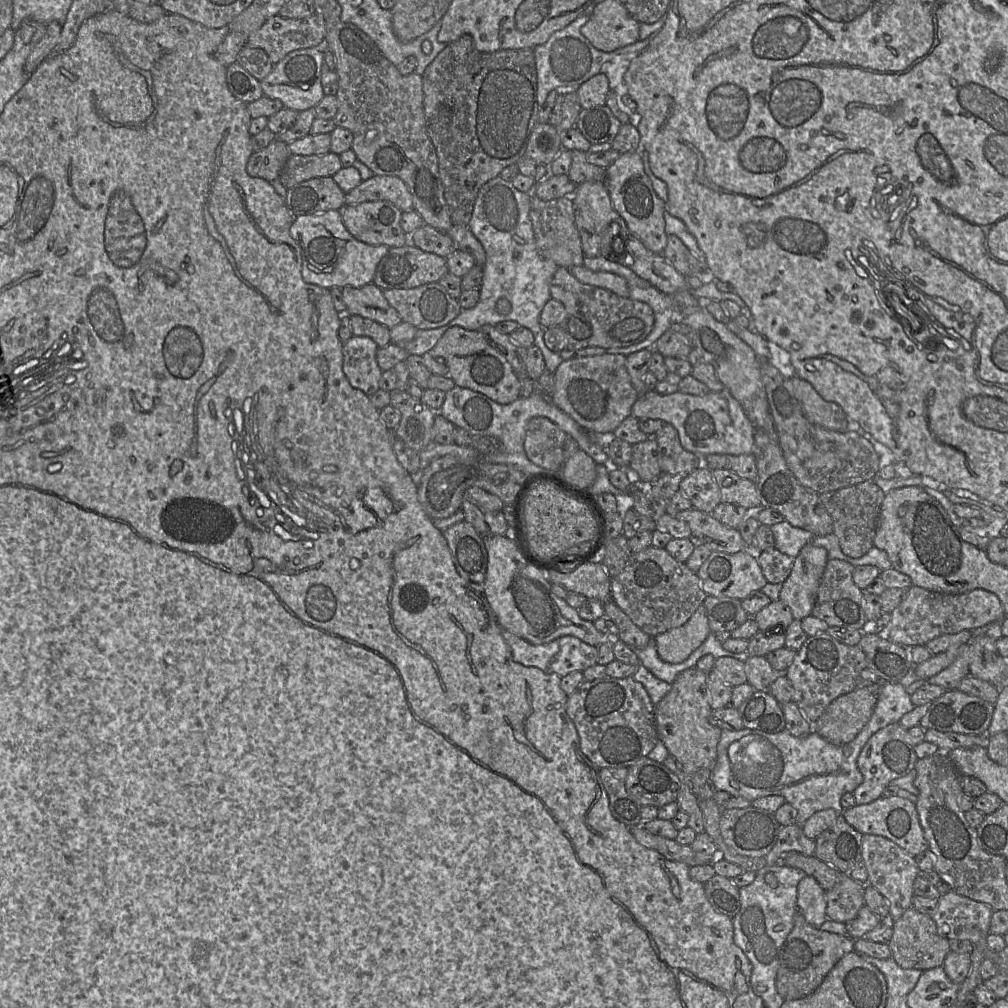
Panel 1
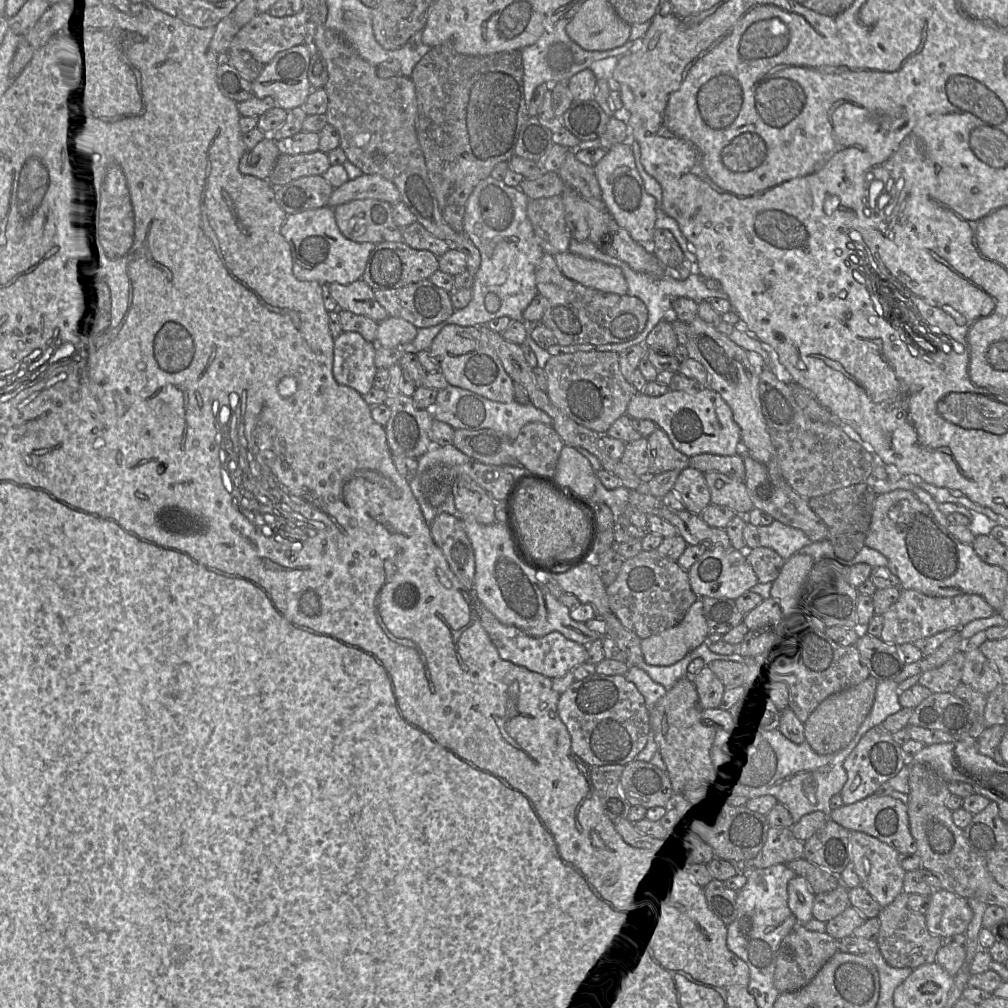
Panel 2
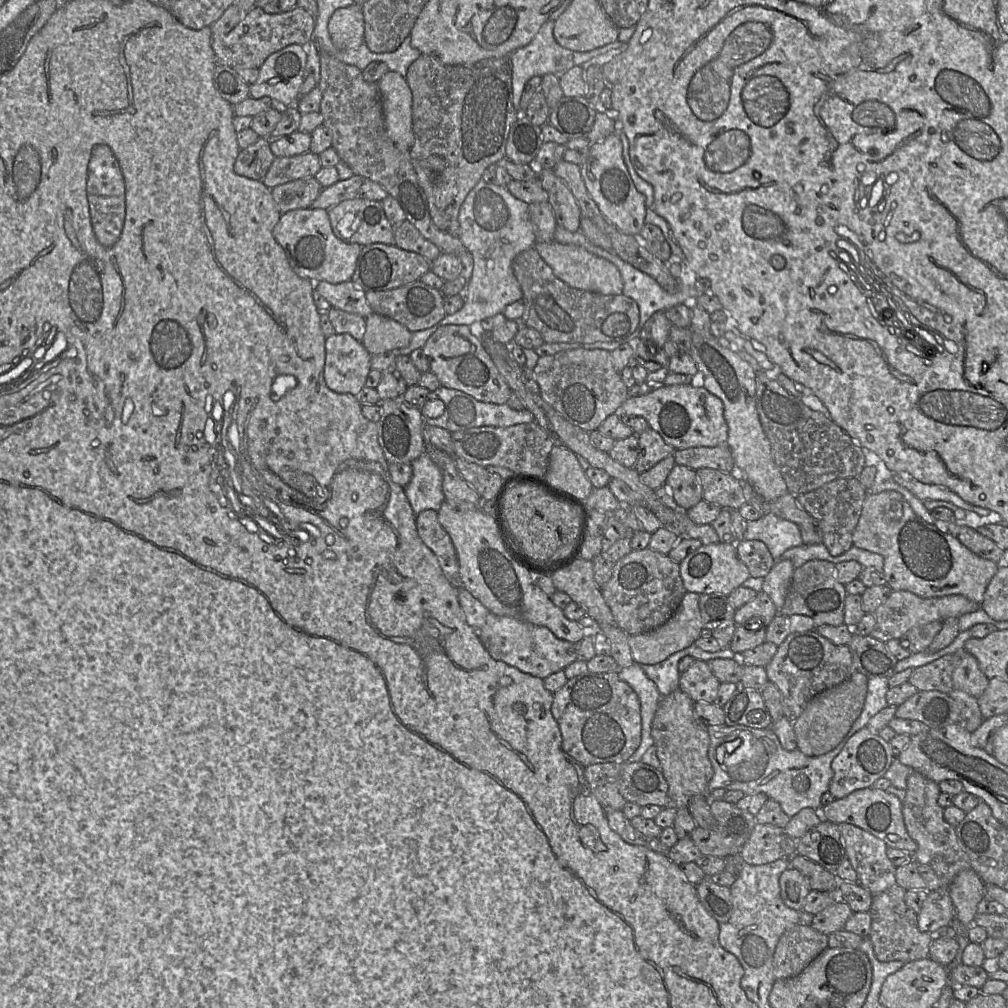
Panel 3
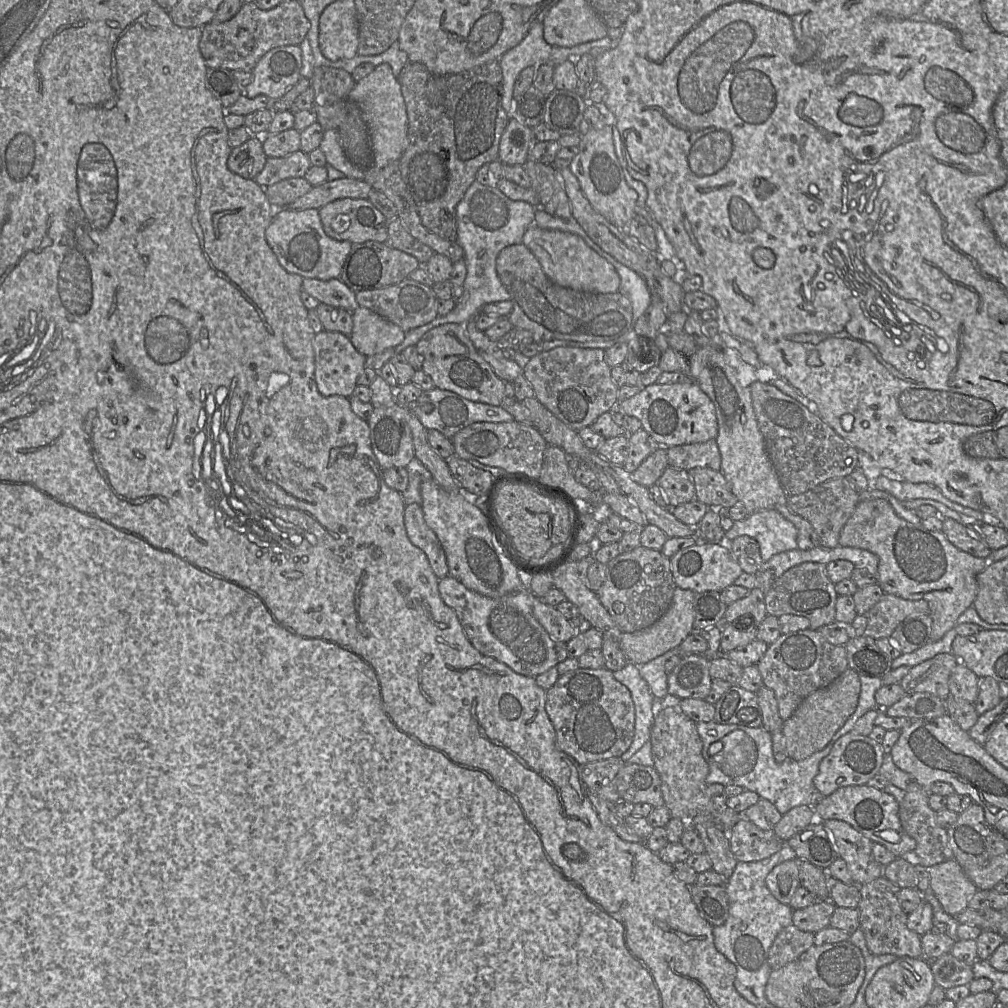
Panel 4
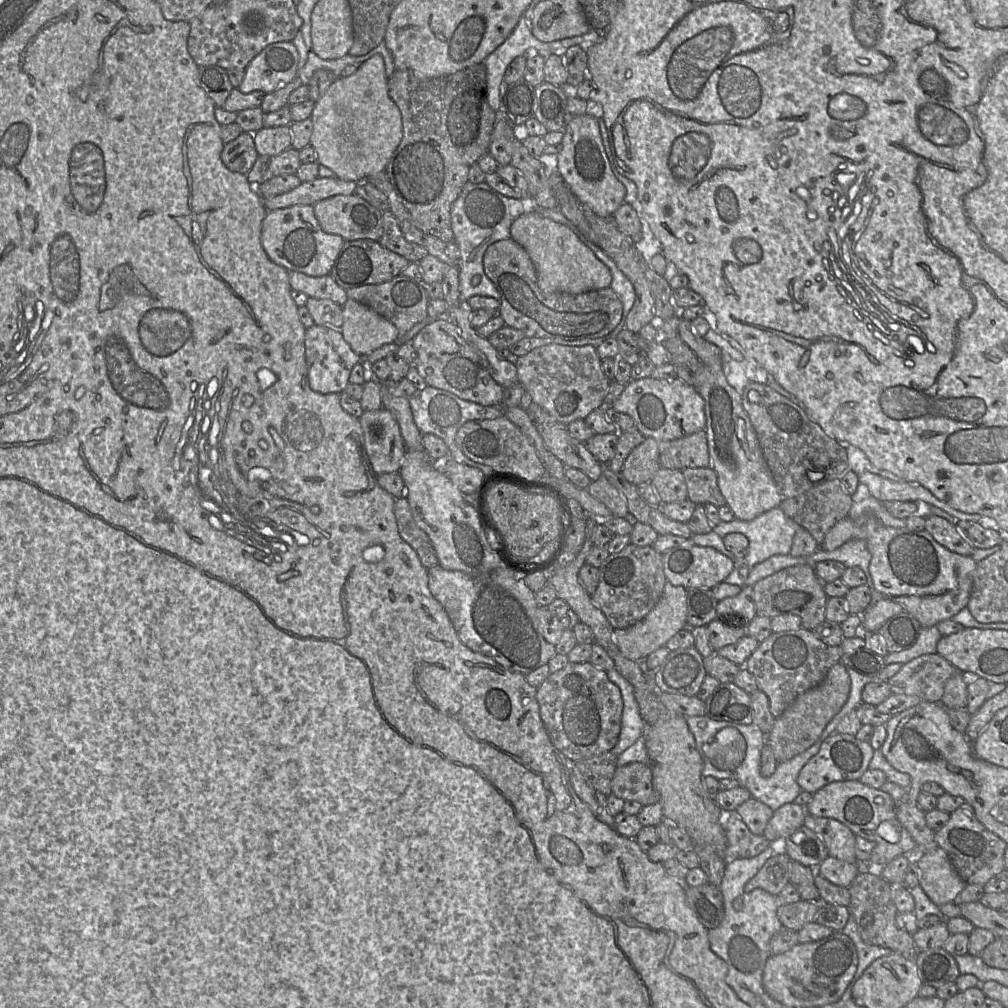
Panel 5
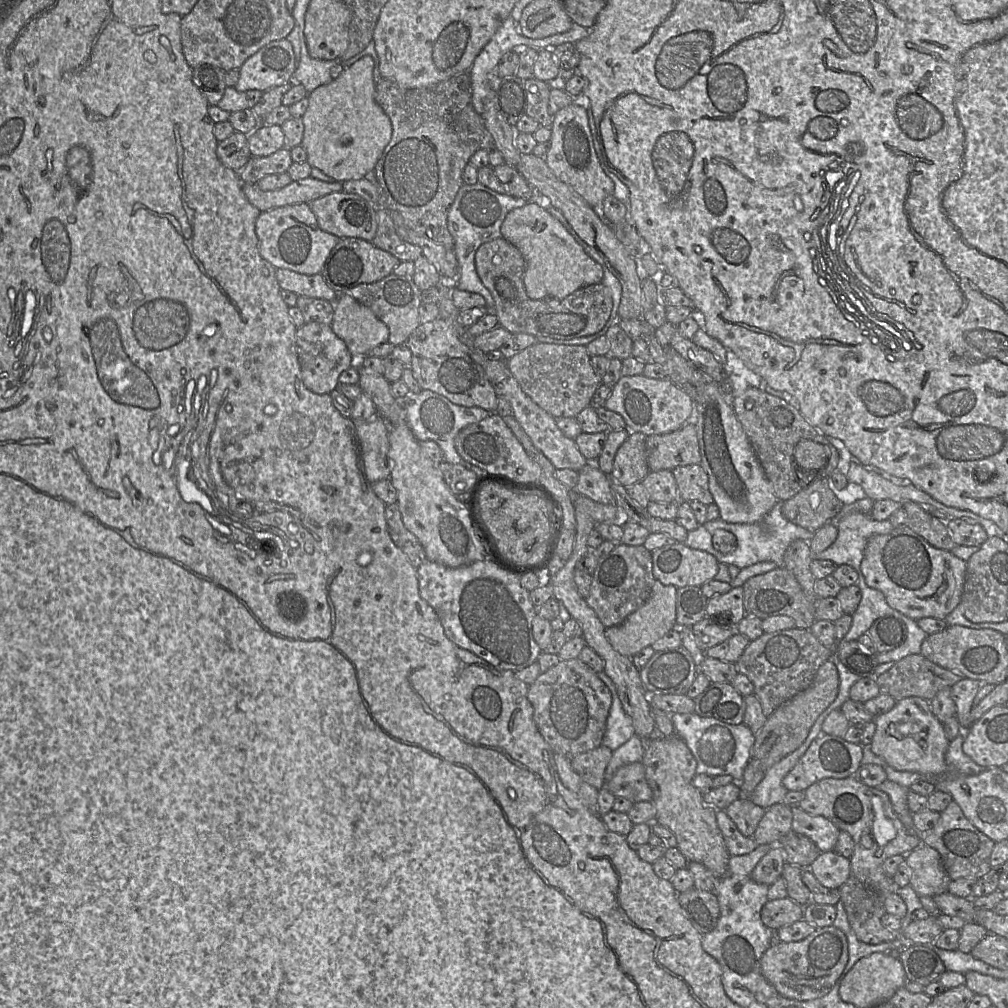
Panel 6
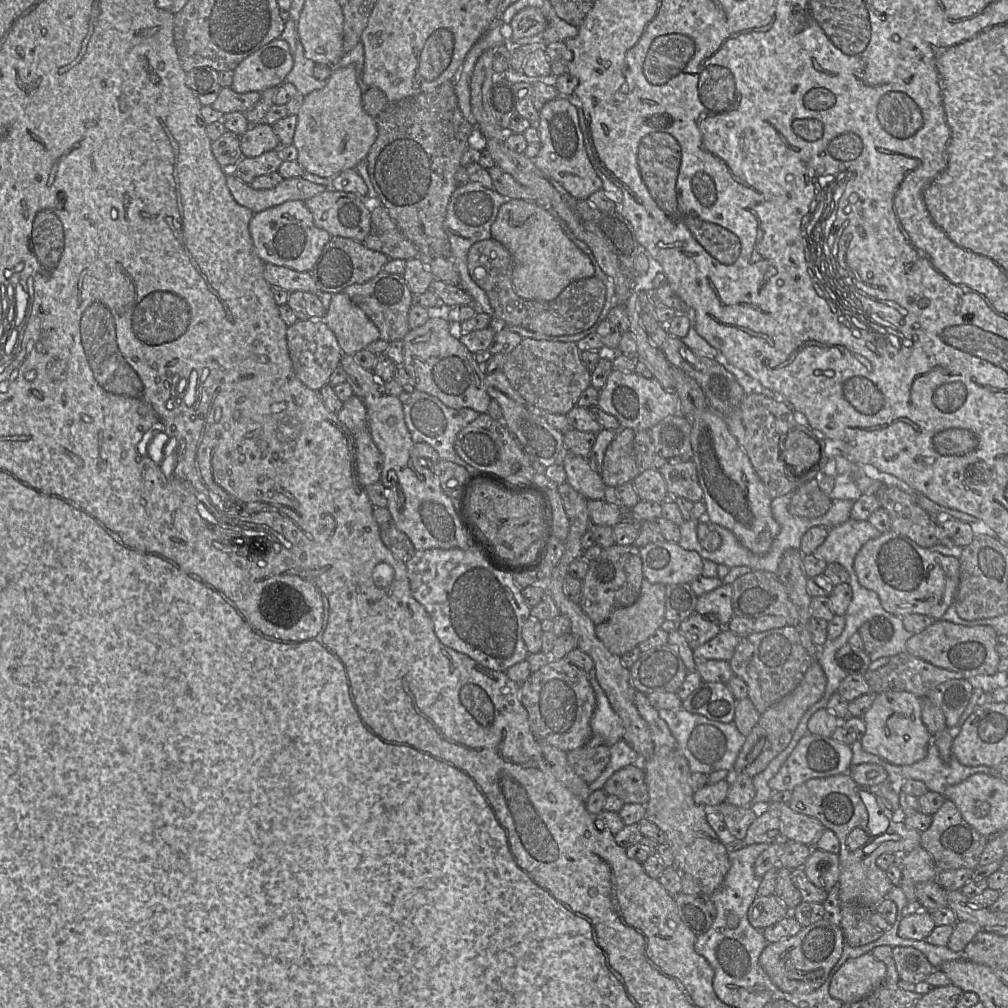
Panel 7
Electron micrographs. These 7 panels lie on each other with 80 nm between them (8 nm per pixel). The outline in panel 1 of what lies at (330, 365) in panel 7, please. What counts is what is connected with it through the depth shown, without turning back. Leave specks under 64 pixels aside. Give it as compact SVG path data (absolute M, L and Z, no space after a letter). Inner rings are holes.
M352 336L343 343L343 372L352 387L367 396L380 390L382 375L377 360L378 345L365 336Z

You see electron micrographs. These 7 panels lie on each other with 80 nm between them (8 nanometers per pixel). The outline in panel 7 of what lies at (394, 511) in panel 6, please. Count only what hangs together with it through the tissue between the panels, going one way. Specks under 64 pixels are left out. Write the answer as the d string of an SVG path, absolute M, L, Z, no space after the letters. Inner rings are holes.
M373 507L373 516L378 524L383 544L400 561L409 561L416 549L410 539L395 526L387 507Z

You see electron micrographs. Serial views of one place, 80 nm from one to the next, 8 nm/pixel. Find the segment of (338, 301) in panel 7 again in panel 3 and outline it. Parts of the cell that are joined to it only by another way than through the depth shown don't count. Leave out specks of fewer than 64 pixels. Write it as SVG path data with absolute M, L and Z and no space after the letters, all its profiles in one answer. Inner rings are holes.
M372 313L365 321L366 330L361 343L371 355L404 348L411 341L412 332L391 318Z

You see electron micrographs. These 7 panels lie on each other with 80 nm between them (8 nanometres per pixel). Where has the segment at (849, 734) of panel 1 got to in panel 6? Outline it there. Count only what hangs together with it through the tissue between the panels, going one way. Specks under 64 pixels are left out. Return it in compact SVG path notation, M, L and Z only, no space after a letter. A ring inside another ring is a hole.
M832 661L823 663L817 670L812 683L805 690L781 704L767 717L766 723L755 735L750 760L759 760L763 768L768 770L798 749L807 739L818 718L837 698L839 683L839 674L835 664Z

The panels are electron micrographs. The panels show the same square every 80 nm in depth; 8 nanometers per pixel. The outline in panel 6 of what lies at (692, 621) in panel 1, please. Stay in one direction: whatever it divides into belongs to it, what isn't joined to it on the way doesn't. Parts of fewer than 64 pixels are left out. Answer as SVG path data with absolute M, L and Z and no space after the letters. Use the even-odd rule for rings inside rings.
M655 581L649 599L621 624L605 629L605 636L611 646L621 655L631 658L643 649L650 647L668 632L677 627L676 622L677 588Z

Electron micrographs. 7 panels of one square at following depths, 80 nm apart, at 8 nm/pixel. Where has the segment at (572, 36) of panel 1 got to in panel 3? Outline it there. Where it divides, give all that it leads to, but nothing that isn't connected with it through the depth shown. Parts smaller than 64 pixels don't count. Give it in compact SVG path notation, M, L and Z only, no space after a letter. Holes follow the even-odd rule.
M554 21L545 22L529 44L516 49L509 55L512 65L513 100L517 107L519 107L522 93L530 78L534 76L542 77L545 74L555 74L560 76L574 66L582 66L586 64L592 58L608 53L616 54L627 44L627 42L615 41L606 46L590 51L574 51L558 44L553 35L553 27Z

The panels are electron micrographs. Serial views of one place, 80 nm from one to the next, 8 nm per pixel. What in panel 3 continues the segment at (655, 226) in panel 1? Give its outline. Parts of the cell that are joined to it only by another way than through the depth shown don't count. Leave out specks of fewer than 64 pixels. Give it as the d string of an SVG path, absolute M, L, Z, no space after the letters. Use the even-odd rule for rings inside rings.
M613 133L602 141L592 143L589 146L588 158L580 167L585 186L601 213L621 232L638 237L642 227L646 223L646 198L637 190L630 177L623 159L623 145L617 134Z

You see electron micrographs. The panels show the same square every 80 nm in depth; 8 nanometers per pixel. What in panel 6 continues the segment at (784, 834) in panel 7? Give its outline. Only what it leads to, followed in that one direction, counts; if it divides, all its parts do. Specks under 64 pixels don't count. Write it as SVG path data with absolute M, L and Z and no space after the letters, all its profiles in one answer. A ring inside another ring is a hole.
M798 805L789 806L791 806L793 813L792 831L807 836L822 852L833 851L840 830L822 816L808 814L800 809Z

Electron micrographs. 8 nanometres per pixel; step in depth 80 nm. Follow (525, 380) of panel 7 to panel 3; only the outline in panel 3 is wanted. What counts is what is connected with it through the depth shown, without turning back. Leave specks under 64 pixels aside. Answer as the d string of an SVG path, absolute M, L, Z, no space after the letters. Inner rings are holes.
M573 349L543 355L532 373L542 399L570 423L588 432L597 430L629 398L628 387L615 370L607 350Z

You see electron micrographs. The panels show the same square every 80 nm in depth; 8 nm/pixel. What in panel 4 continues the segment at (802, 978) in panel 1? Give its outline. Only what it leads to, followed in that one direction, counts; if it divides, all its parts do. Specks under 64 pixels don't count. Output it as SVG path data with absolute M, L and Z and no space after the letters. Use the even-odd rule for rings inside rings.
M792 924L787 926L776 936L770 947L771 969L779 969L796 960L814 945L814 933L802 931Z

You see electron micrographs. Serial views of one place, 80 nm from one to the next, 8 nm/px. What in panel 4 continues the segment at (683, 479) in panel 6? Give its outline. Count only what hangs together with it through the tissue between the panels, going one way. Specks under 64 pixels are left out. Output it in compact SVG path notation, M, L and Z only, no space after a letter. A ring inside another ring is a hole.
M697 467L688 470L688 474L695 487L696 499L710 508L728 509L738 503L720 470Z

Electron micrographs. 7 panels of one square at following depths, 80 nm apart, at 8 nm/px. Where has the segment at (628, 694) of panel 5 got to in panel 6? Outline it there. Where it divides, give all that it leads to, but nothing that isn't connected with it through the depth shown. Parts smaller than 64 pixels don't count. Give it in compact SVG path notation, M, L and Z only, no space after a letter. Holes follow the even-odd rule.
M597 673L599 678L610 689L613 700L606 722L606 730L602 745L613 752L635 735L631 718L625 713L620 700L617 697L615 686L605 673Z

